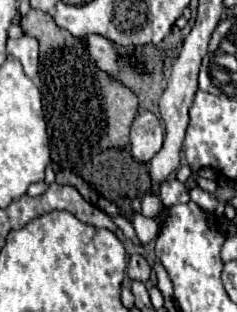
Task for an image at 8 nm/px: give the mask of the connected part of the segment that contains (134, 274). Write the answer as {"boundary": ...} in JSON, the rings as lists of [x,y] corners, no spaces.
{"boundary":[[[132,256],[130,262],[128,262],[128,268],[126,268],[130,280],[140,280],[140,282],[146,282],[150,278],[150,264],[142,258],[142,256]]]}

